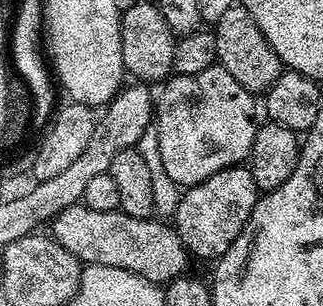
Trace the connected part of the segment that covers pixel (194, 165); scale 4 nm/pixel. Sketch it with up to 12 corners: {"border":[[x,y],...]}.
{"border":[[215,65],[164,80],[157,155],[181,189],[244,164],[254,96]]}

